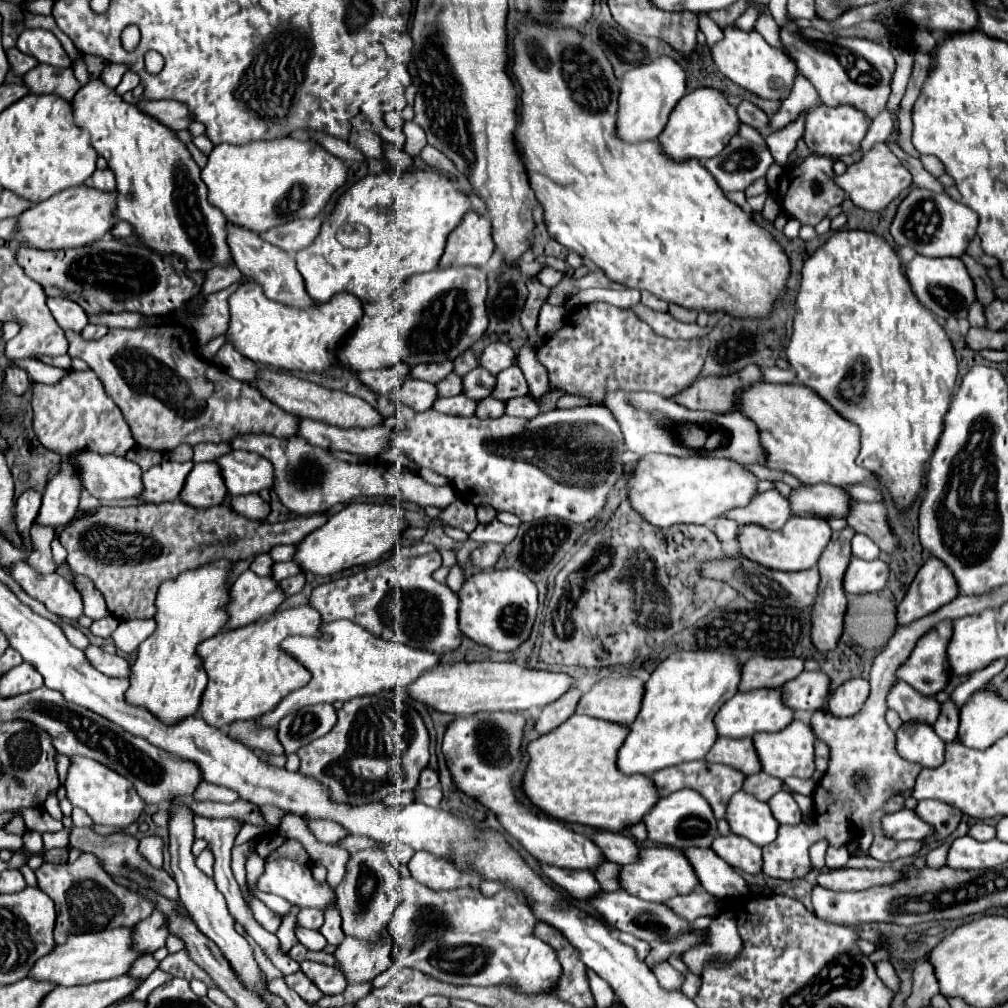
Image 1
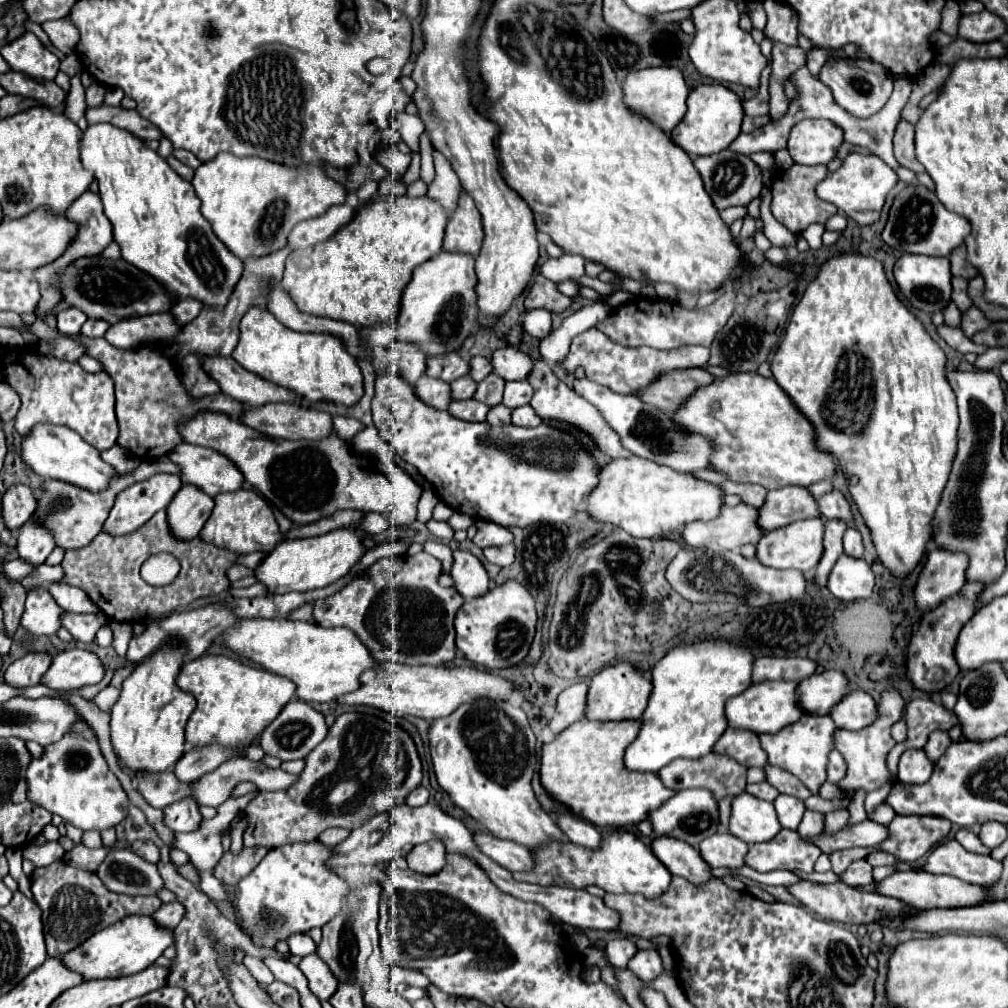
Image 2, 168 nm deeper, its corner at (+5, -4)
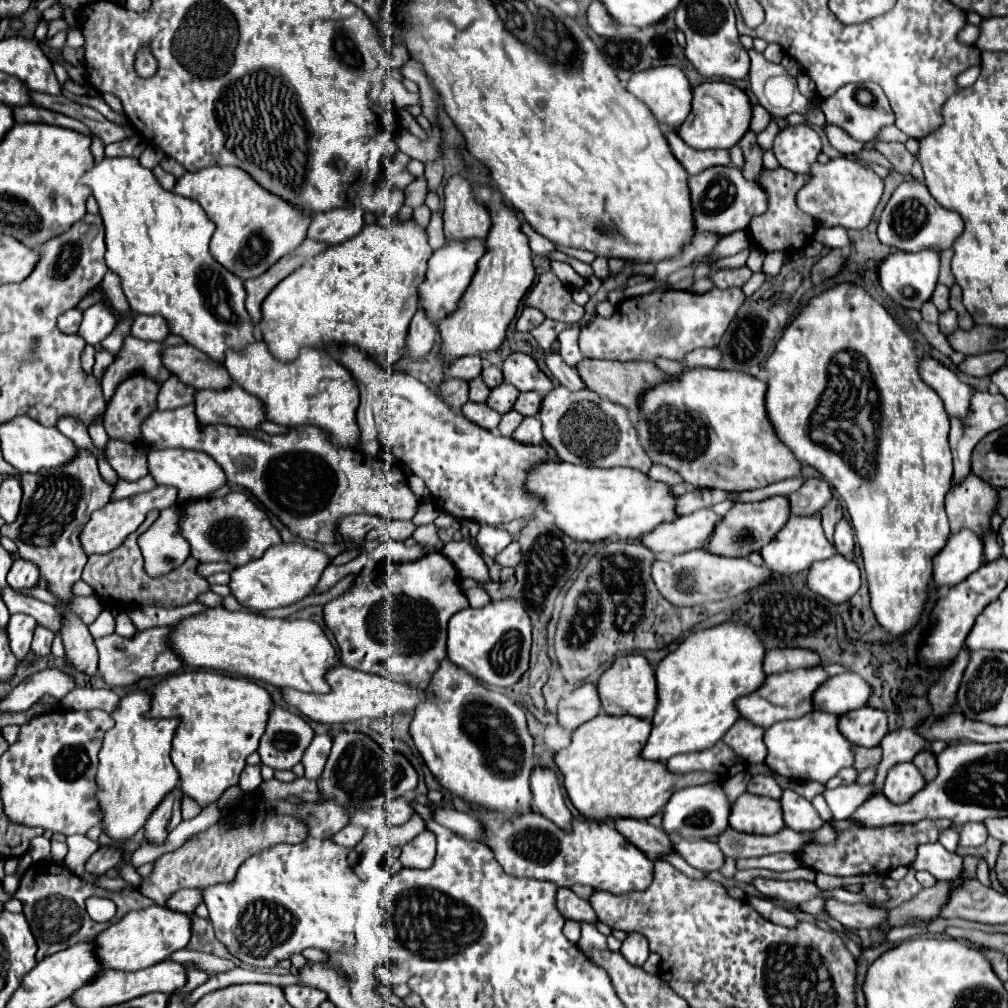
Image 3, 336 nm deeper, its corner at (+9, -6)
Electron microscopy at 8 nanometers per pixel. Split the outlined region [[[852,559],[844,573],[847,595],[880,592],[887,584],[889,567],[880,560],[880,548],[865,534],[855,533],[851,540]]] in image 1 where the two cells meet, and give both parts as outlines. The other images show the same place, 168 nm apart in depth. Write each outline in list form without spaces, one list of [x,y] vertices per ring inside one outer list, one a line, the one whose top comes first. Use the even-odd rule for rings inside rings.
[[[855,533],[851,540],[851,551],[853,557],[863,560],[877,560],[880,556],[880,548],[876,543],[867,538],[865,534]]]
[[[852,557],[844,573],[843,589],[847,595],[880,592],[887,584],[889,567],[880,560],[863,560]]]

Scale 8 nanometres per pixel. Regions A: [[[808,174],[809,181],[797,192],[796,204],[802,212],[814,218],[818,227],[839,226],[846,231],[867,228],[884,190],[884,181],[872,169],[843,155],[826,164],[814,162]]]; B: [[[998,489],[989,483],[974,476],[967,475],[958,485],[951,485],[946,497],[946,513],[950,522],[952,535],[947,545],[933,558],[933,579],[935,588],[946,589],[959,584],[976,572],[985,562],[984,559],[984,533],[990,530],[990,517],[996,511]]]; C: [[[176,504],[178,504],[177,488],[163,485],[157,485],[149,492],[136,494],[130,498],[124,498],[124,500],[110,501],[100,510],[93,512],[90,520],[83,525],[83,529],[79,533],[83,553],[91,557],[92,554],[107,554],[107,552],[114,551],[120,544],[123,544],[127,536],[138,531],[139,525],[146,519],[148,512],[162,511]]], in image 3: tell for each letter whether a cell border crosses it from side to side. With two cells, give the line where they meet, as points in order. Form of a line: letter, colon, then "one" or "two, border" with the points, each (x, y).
A: one
B: two, border (952, 534), (959, 529), (967, 528), (975, 531), (981, 537)
C: one

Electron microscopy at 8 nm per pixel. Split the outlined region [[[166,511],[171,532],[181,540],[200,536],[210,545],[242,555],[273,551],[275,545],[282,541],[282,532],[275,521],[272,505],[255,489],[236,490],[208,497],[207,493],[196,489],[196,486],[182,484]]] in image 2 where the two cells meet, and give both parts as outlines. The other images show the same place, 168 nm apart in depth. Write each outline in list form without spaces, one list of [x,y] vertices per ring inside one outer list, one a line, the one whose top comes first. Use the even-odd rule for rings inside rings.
[[[182,484],[166,508],[171,532],[181,540],[196,538],[211,516],[214,504],[213,497],[208,497],[203,490]]]
[[[255,489],[217,494],[213,501],[215,504],[211,516],[198,535],[210,545],[245,555],[257,551],[273,551],[275,545],[282,541],[282,532],[275,521],[272,505]]]

